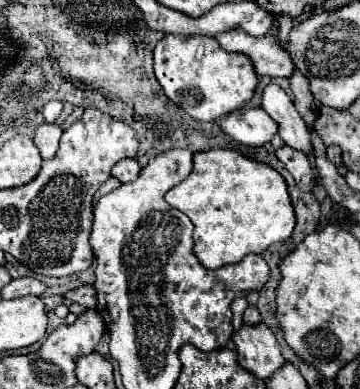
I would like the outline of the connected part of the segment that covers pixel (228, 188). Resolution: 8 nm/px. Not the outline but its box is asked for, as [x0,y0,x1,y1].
[165,149,295,269]

